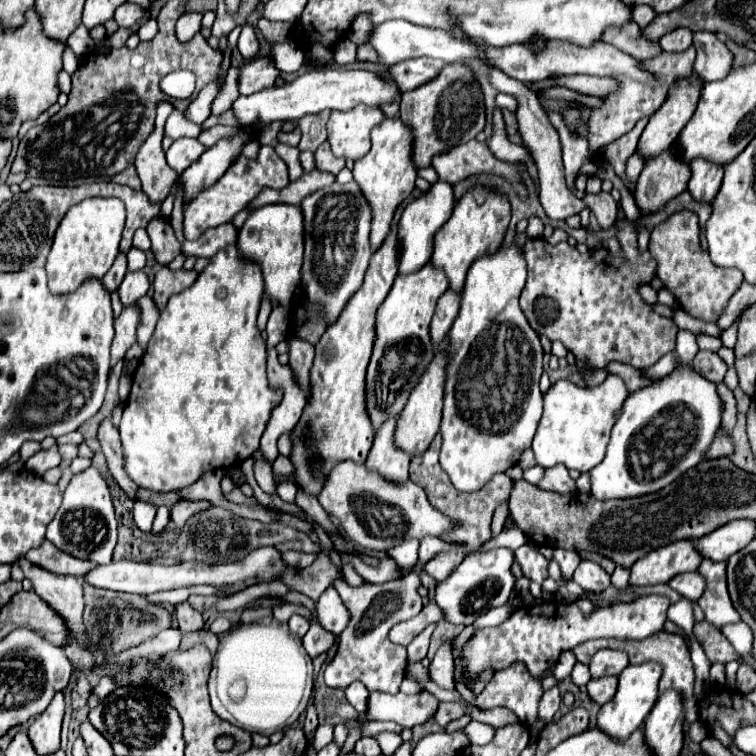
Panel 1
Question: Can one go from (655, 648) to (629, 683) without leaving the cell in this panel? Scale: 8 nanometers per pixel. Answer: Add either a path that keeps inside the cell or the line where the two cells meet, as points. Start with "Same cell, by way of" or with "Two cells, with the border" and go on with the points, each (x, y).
Two cells, with the border (629, 665), (645, 664), (648, 662), (655, 662), (660, 664), (660, 666), (662, 667), (662, 671), (661, 678), (658, 684), (659, 695)

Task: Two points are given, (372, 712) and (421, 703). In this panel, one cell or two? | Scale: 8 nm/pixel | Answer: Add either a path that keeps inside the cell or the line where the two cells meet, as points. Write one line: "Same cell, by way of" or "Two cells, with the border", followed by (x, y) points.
Same cell, by way of (427, 708)

